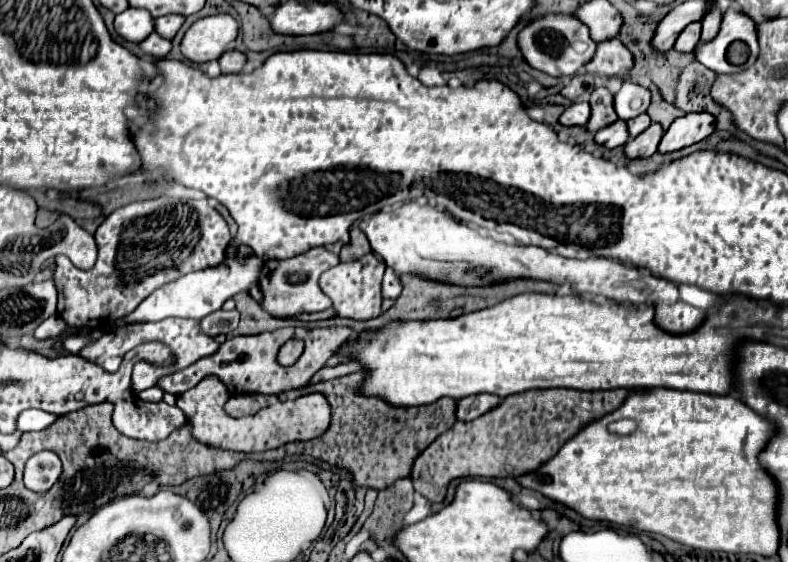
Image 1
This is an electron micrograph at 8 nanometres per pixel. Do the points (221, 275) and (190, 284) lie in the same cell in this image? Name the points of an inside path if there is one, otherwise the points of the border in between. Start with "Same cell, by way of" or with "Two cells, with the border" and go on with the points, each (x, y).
Same cell, by way of (205, 282)

